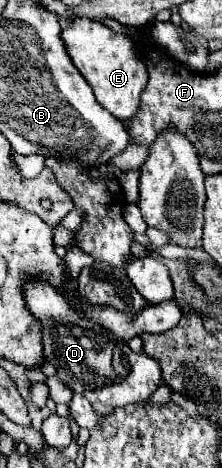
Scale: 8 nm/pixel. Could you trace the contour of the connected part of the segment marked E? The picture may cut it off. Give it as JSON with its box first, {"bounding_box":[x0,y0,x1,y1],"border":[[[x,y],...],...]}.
{"bounding_box":[63,17,147,121],"border":[[[77,17],[73,19],[63,31],[63,45],[67,49],[67,55],[79,69],[79,73],[85,77],[85,81],[91,85],[97,101],[117,119],[129,121],[137,109],[139,109],[139,95],[143,93],[147,85],[147,67],[137,53],[133,41],[125,35],[113,33],[109,27],[105,27],[99,21]]]}

